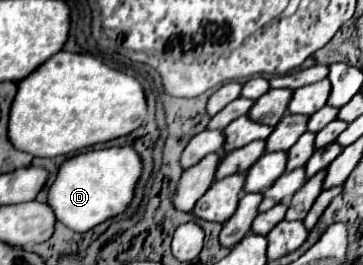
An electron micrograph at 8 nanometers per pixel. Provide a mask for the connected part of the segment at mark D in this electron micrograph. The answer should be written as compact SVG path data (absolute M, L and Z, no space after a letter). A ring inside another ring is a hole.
M110 147L80 153L60 167L54 185L48 191L48 205L72 231L90 231L96 225L128 211L136 183L142 175L142 157L132 147Z

